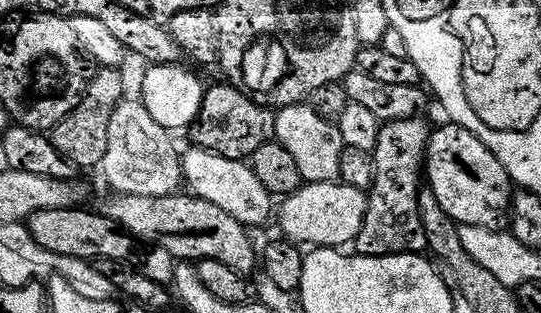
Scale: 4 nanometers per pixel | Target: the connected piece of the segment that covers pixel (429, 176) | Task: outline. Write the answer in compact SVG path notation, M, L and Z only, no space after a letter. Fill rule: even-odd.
M444 121L444 126L435 126L427 138L425 155L425 182L433 196L437 196L437 204L445 208L445 212L459 226L473 224L490 230L500 229L508 221L511 209L513 183L505 172L501 160L473 132L458 126L456 122Z

